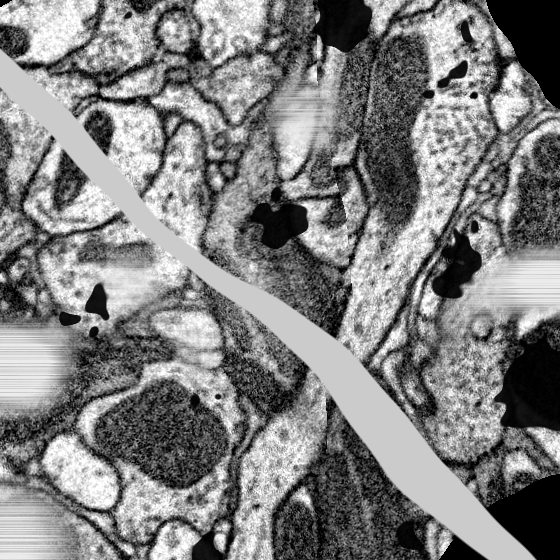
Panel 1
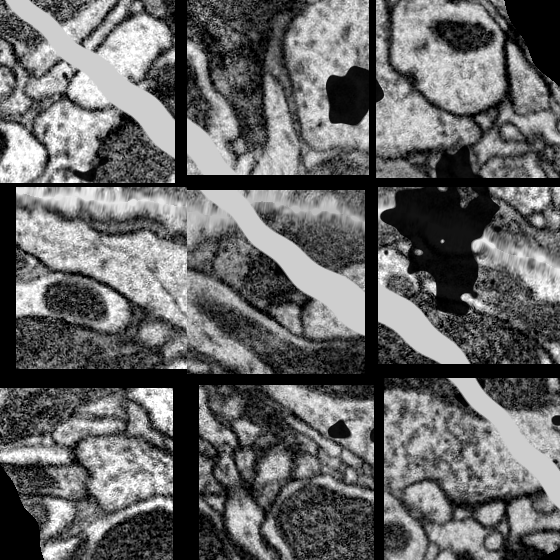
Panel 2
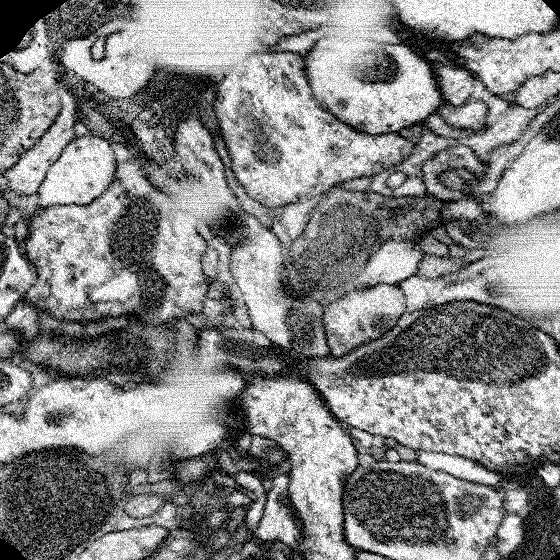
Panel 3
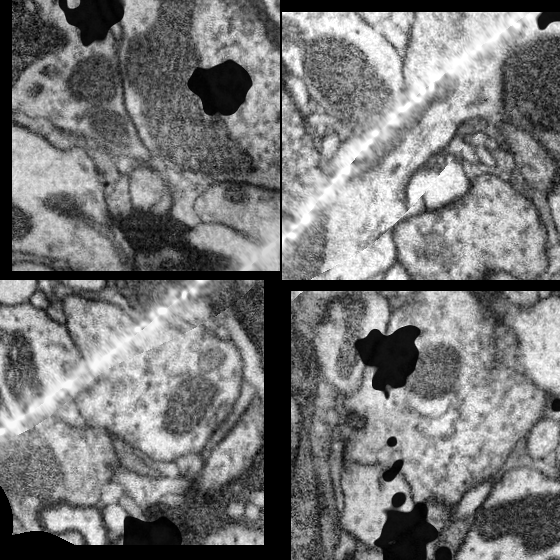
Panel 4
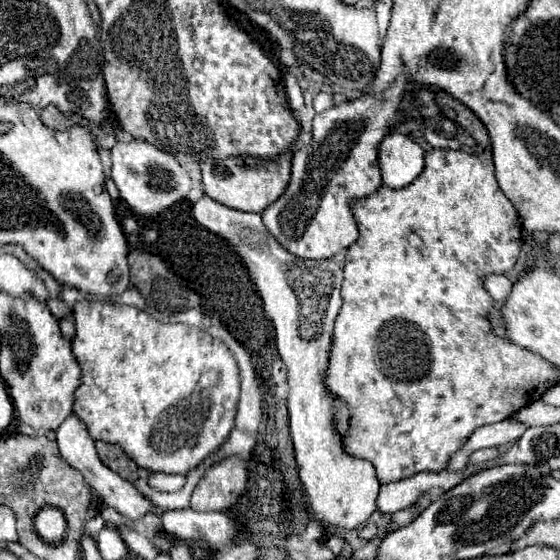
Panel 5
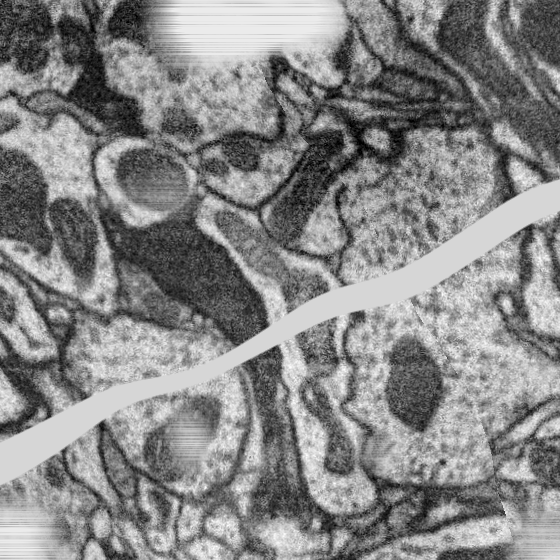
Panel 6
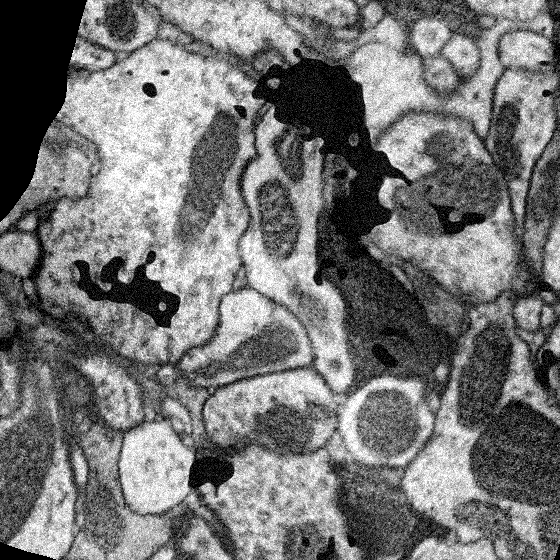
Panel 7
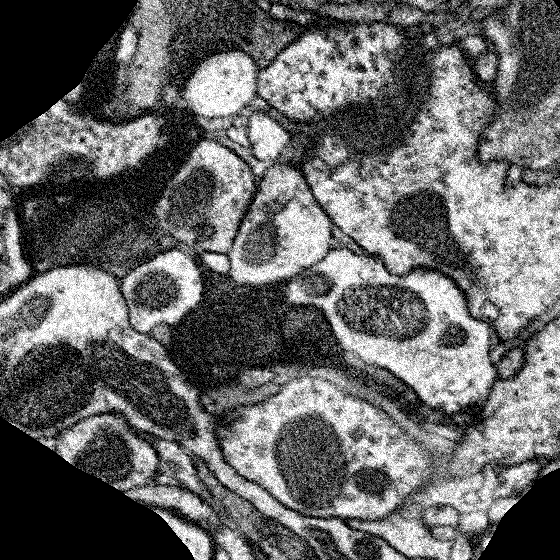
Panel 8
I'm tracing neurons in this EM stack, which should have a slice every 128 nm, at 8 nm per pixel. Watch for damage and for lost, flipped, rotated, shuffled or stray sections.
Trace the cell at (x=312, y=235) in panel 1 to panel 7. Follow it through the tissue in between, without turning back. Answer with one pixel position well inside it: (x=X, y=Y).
(x=286, y=412)

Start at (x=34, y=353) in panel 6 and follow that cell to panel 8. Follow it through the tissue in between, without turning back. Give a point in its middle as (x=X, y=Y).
(x=101, y=453)

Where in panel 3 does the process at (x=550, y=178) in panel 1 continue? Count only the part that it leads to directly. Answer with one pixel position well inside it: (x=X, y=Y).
(x=403, y=510)

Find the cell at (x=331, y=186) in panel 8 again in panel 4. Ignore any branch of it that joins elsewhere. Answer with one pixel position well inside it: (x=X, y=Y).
(x=440, y=352)

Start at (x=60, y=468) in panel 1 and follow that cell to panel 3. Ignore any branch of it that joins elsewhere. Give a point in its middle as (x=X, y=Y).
(x=84, y=170)

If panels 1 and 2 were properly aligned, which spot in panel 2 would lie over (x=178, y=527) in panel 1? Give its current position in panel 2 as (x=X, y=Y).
(x=37, y=158)

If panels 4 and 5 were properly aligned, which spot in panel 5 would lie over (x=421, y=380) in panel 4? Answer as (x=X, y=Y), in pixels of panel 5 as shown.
(x=381, y=358)

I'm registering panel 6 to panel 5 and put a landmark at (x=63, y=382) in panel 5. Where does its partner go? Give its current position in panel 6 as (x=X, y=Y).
(x=60, y=373)

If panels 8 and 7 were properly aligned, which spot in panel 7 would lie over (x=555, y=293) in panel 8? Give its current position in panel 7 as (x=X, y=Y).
(x=193, y=75)

